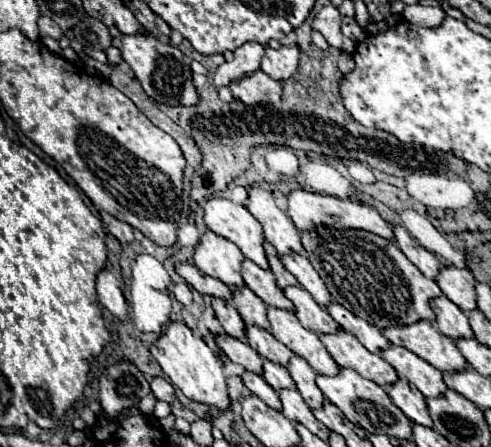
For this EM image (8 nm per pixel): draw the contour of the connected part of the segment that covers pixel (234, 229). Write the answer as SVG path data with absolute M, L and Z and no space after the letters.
M211 198L205 204L205 224L211 232L237 244L245 258L253 260L263 270L269 268L263 250L263 228L245 206L233 204L227 198Z

